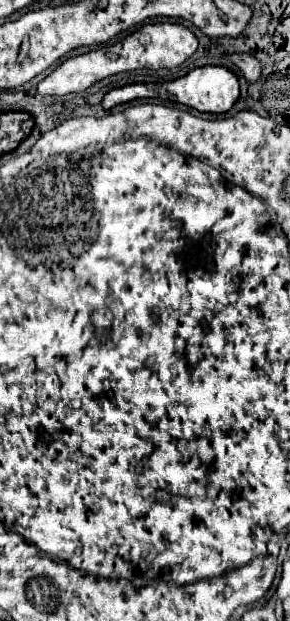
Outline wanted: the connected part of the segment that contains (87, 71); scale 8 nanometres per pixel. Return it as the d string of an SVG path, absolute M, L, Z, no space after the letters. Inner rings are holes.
M149 23L139 31L127 35L123 41L117 41L111 47L101 47L77 57L69 57L63 61L53 73L49 73L39 85L37 91L41 95L67 95L85 91L99 79L105 79L115 73L133 71L133 69L161 69L161 67L177 67L185 59L189 59L197 49L197 37L191 29L179 23Z

